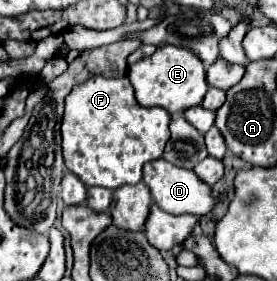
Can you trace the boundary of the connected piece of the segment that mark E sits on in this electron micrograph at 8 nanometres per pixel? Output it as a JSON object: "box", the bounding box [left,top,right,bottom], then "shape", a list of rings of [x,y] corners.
{"box":[128,45,208,115],"shape":[[[172,45],[158,47],[154,55],[140,59],[134,65],[130,65],[128,67],[128,79],[134,87],[136,101],[142,107],[162,107],[170,115],[182,113],[190,107],[196,107],[198,103],[202,103],[202,99],[208,91],[206,69],[204,69],[202,61],[192,51],[172,47]]]}

